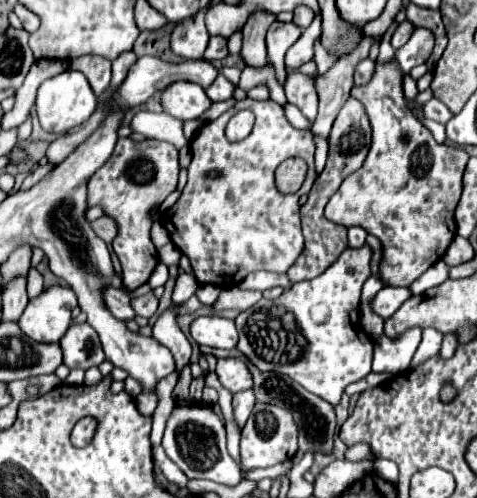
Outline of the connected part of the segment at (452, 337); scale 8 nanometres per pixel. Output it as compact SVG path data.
M457 334L444 335L442 340L442 345L439 351L440 356L443 359L451 358L456 351L457 344L459 344L459 342L457 342Z

